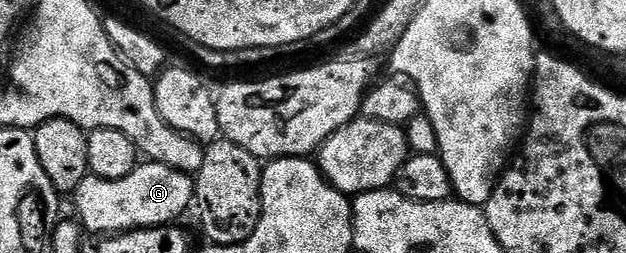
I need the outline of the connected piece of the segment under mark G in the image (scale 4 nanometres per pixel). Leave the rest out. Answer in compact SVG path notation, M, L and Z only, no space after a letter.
M144 161L136 166L135 171L121 180L101 180L89 176L74 191L75 210L78 221L92 236L112 236L124 234L127 231L148 230L151 227L170 227L178 223L183 213L192 209L195 200L195 180L192 175L182 174L180 170L169 168L160 162Z

